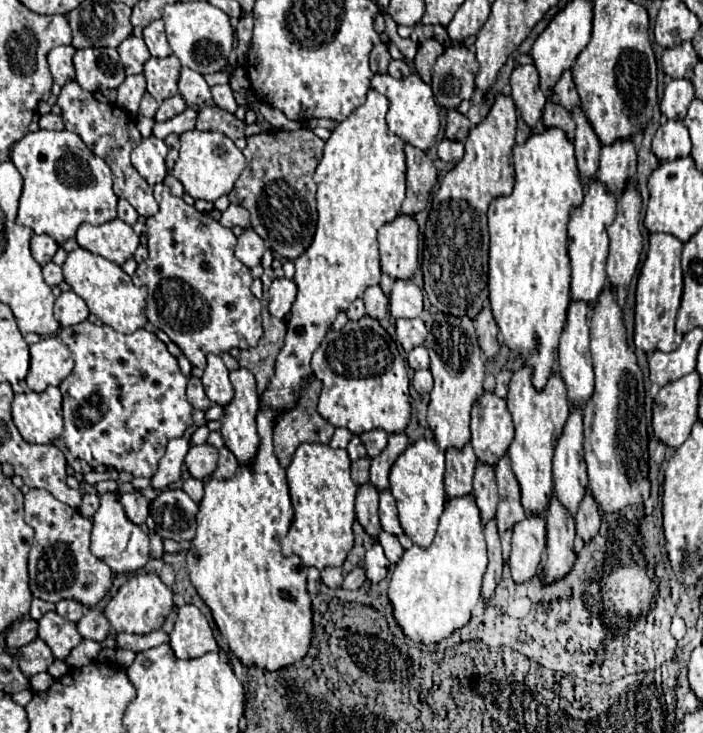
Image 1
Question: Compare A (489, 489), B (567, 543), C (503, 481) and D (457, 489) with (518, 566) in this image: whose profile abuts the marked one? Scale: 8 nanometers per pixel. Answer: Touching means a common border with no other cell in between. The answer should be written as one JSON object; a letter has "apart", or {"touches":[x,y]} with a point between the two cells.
{"A":"apart","B":{"touches":[545,546]},"C":{"touches":[518,521]},"D":"apart"}

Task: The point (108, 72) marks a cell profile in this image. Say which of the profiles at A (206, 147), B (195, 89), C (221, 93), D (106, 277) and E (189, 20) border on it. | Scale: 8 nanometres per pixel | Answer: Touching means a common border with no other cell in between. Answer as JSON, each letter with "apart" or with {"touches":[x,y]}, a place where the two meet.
{"A":"apart","B":"apart","C":"apart","D":"apart","E":"apart"}

